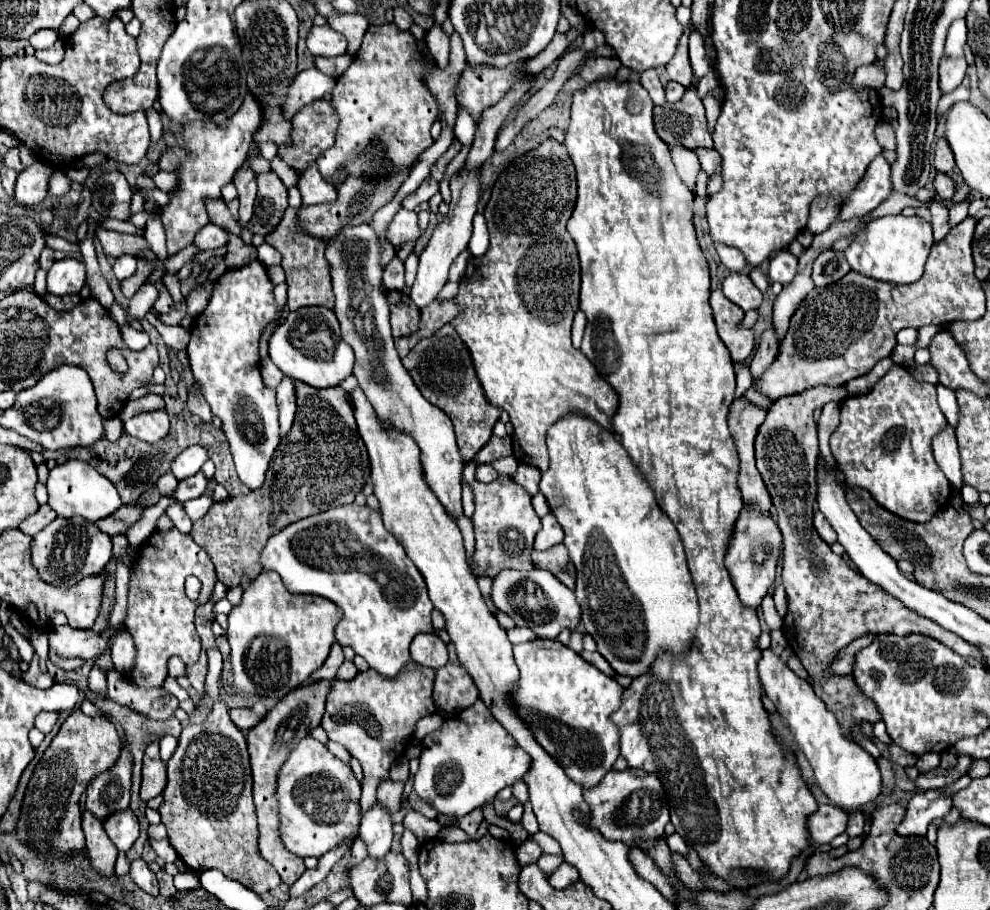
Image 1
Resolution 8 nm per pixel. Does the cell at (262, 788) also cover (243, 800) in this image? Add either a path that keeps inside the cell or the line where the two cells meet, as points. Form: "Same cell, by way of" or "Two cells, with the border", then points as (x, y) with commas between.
Two cells, with the border (245, 734), (252, 770), (252, 793), (258, 816), (258, 849), (261, 856), (278, 872)

